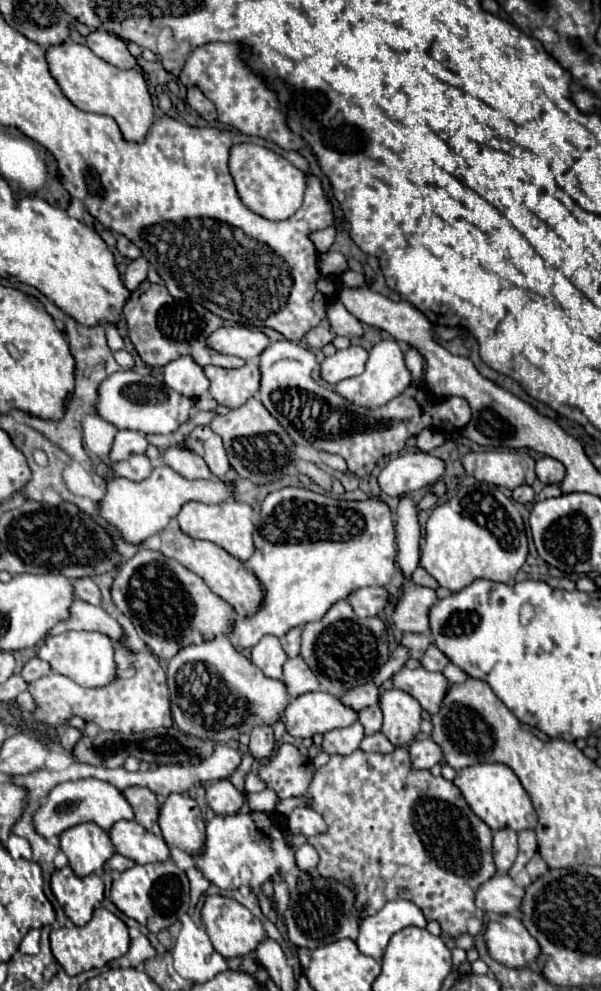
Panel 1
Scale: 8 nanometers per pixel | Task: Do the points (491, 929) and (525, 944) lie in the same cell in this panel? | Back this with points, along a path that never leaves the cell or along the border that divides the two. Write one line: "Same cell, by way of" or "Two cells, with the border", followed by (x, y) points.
Same cell, by way of (508, 935)

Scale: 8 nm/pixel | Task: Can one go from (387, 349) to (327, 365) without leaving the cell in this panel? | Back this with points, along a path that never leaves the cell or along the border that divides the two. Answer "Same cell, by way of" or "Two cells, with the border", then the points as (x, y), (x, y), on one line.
Two cells, with the border (335, 386), (346, 378), (362, 374), (369, 358), (369, 352)

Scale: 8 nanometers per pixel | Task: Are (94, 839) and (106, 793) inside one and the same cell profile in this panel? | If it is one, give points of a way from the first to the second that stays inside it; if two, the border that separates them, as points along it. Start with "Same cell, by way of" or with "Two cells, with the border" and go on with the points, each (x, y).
Two cells, with the border (57, 839), (66, 830), (86, 822), (95, 822), (104, 832), (109, 833)

